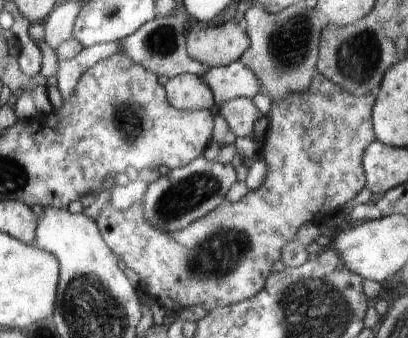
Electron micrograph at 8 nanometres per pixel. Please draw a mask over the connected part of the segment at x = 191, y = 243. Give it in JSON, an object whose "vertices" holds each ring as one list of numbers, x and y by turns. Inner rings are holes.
{"vertices":[[317,72,309,84,309,88,305,92,291,93,285,99,279,102,273,98,271,100,271,110,266,116,269,122,266,136,261,141,261,152,259,152,259,159,266,165,266,178,263,185,256,190,250,191,242,200,231,203,227,200,215,210,196,222,177,230,176,232,160,232,151,227,151,224,144,218,142,200,133,204,130,208,123,211,113,209,111,204,107,204,99,214,99,217,94,221,99,228,101,237,105,243,111,248,111,251,119,258,125,261,125,265,139,275,139,288,153,301,157,302,164,309,179,313,182,309,190,306,201,306,207,311,217,308,217,306,231,306,257,296,260,290,265,288,267,276,271,274,271,268,275,262,280,260,281,250,288,241,296,239,298,229,306,223,320,224,320,222,335,215,339,210,343,209,345,204,351,199,355,198,360,193,365,185,364,173,362,170,362,155,365,148,374,141,374,133,372,130,372,109,374,106,373,95,355,95,353,93,345,92,343,88,339,88,337,84,333,84,329,78]]}

